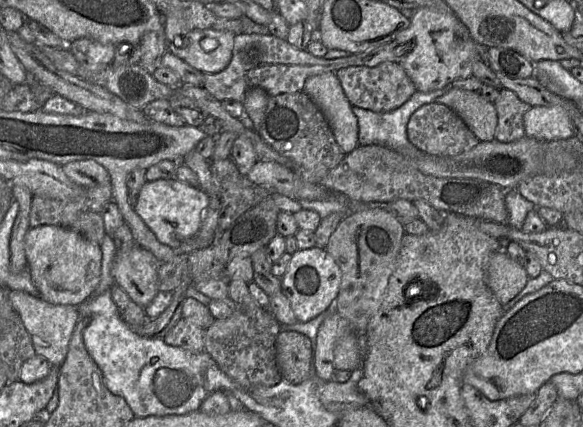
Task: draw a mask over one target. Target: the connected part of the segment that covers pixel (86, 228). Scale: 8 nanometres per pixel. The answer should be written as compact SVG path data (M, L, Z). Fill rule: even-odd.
M112 184L85 188L85 194L77 199L56 199L39 195L32 196L30 228L42 225L55 225L69 228L80 233L87 240L101 245L106 236L102 210L112 199Z

